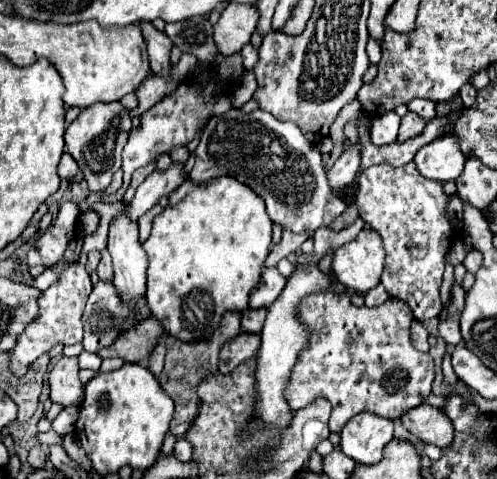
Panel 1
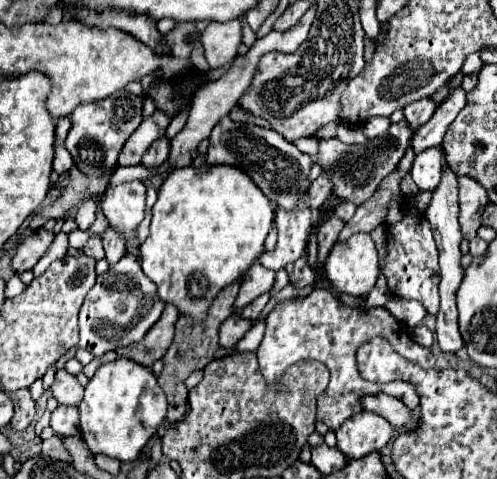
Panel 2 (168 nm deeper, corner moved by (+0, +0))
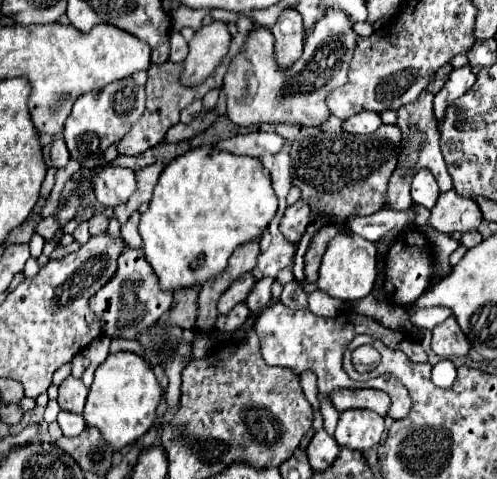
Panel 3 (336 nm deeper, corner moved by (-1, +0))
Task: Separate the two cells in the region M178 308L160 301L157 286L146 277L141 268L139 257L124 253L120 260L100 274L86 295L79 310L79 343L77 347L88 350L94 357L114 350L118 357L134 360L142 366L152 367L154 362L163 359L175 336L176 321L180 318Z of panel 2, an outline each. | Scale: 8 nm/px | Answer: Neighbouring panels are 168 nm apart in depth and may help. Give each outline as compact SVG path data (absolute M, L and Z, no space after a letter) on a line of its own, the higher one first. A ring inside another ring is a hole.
M124 253L108 272L97 277L80 307L77 347L90 351L94 357L102 357L109 350L134 345L162 317L165 306L158 297L157 286L143 273L139 257Z
M166 304L164 311L162 313L162 317L146 332L142 341L135 342L134 345L120 347L115 351L118 357L128 358L129 360L134 360L134 362L138 362L142 366L152 367L154 362L157 360L163 359L166 354L168 348L173 342L173 338L175 336L175 325L176 321L180 318L181 313L179 313L178 308L171 304Z

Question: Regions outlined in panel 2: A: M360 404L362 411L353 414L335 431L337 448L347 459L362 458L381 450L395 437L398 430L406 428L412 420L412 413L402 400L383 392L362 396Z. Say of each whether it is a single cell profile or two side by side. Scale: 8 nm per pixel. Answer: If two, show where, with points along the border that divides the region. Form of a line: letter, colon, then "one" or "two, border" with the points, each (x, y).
A: two, border (362, 410), (366, 409), (378, 413), (397, 430)

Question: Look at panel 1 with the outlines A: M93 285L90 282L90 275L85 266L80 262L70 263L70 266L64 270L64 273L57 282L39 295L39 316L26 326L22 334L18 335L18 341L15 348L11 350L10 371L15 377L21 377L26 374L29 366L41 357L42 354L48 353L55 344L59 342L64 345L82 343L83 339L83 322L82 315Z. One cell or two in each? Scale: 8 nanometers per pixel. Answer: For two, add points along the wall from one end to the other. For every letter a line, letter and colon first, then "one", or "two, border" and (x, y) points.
A: one

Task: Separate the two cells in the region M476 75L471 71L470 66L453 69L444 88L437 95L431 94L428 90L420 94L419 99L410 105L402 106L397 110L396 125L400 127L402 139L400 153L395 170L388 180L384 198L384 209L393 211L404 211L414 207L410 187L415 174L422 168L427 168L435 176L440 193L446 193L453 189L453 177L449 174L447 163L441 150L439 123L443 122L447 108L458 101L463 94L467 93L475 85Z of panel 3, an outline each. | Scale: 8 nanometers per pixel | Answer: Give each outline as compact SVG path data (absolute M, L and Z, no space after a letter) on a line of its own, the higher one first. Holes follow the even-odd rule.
M470 66L453 69L444 88L434 95L434 116L438 124L443 122L447 108L467 93L475 85L475 81L476 75Z
M425 91L420 94L419 99L410 105L402 106L397 110L396 125L400 127L402 139L400 153L395 170L388 180L384 198L384 209L393 211L404 211L414 207L410 187L415 174L422 168L427 168L435 176L440 193L446 193L453 189L453 177L449 174L447 163L441 150L439 124L434 116L434 94Z

